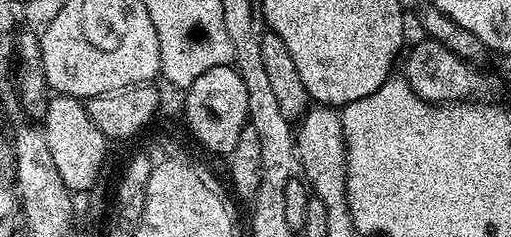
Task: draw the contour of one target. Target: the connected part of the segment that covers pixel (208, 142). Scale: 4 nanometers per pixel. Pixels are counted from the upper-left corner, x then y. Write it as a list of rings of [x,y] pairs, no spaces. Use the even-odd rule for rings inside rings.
[[[234,65],[218,66],[217,68],[209,68],[209,72],[205,72],[201,76],[197,76],[197,80],[193,80],[191,86],[186,87],[183,98],[183,118],[187,121],[187,130],[204,146],[207,150],[212,150],[215,154],[226,156],[233,152],[233,148],[237,145],[237,139],[241,136],[241,132],[249,124],[247,113],[249,112],[249,92],[245,92],[245,80],[239,75]]]

